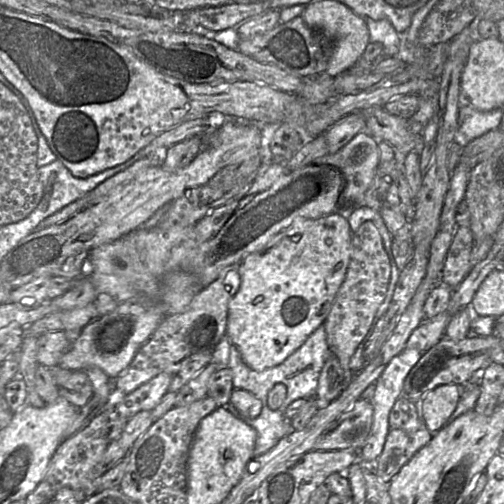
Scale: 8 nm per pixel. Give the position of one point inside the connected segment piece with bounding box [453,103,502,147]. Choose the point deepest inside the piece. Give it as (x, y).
(472, 123)

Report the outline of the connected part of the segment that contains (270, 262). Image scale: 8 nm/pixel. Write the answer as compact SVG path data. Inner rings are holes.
M338 213L318 219L299 217L274 235L261 250L247 255L238 263L240 285L228 304L225 334L247 366L263 371L280 364L323 324L346 276L352 234L348 219Z

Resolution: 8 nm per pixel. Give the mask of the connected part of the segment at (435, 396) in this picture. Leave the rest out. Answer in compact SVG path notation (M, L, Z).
M443 385L430 391L421 400L420 417L432 434L436 434L449 423L460 396L461 387Z

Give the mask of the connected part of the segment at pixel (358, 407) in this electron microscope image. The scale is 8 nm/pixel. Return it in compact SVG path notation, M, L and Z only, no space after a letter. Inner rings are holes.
M359 398L323 430L312 450L355 449L360 451L370 434L372 422L373 406L371 401Z

